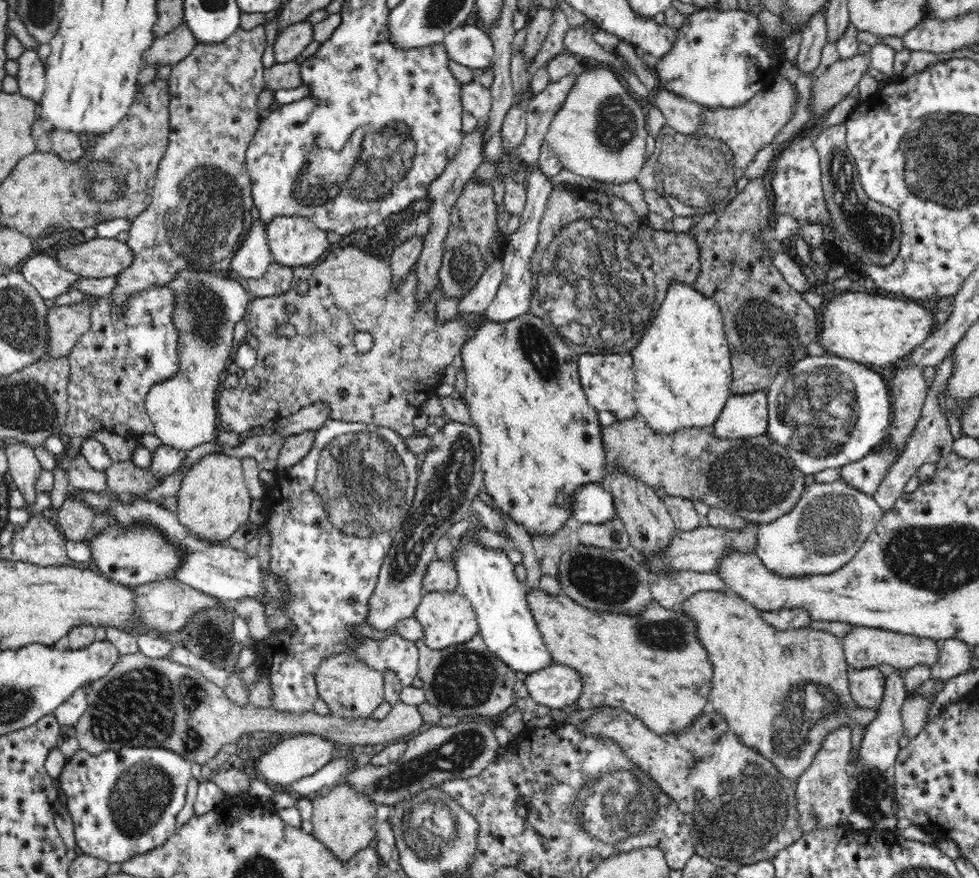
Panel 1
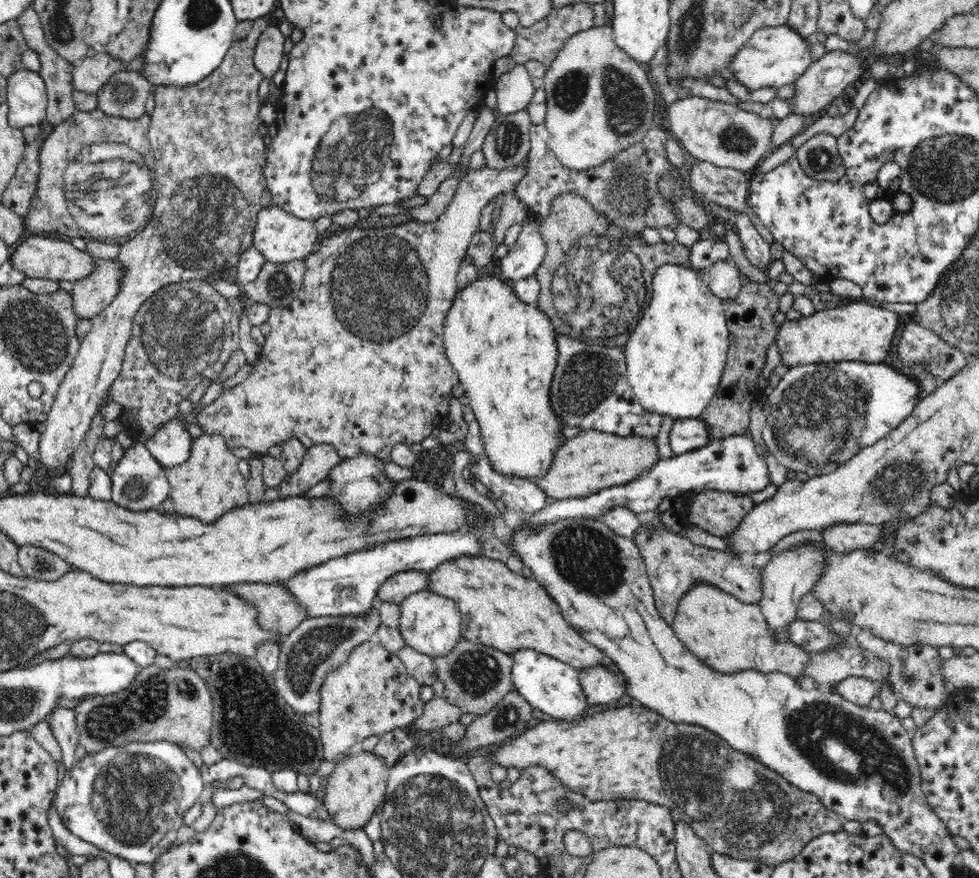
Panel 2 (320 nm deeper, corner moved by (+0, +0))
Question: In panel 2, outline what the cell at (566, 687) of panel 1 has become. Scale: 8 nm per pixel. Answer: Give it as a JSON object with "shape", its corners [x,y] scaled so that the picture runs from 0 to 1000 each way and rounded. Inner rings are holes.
{"shape":[[[601,759],[591,763],[591,773],[602,802],[621,802],[638,789],[635,769],[626,759]]]}

